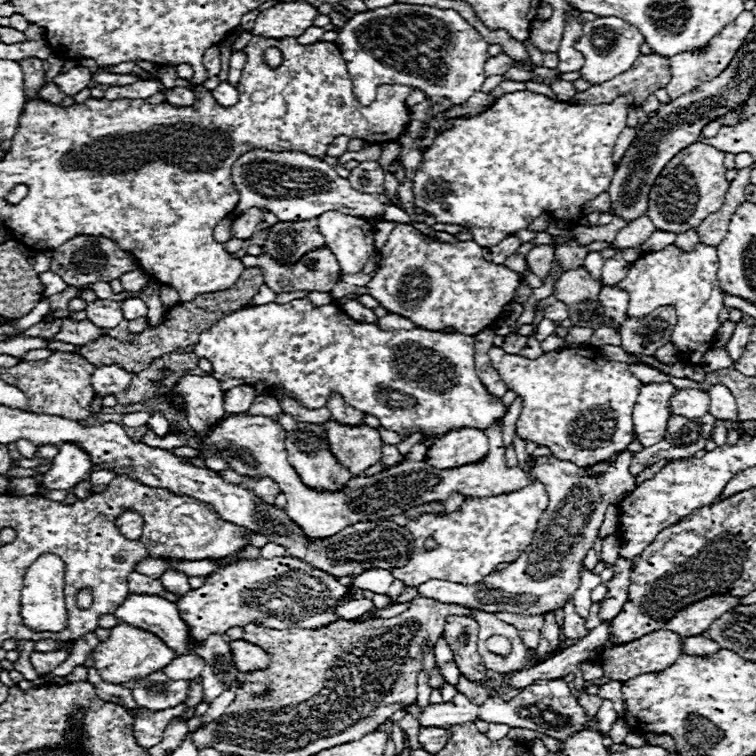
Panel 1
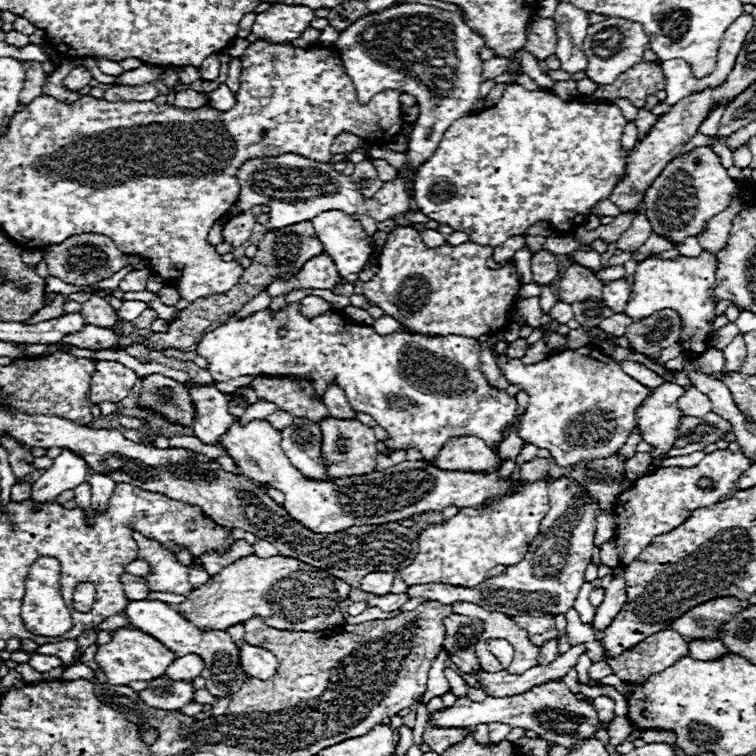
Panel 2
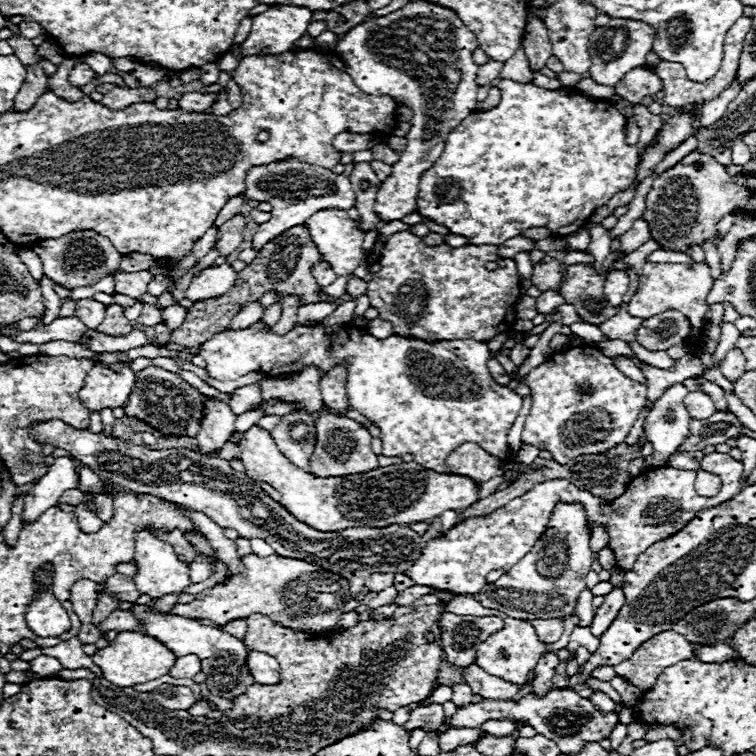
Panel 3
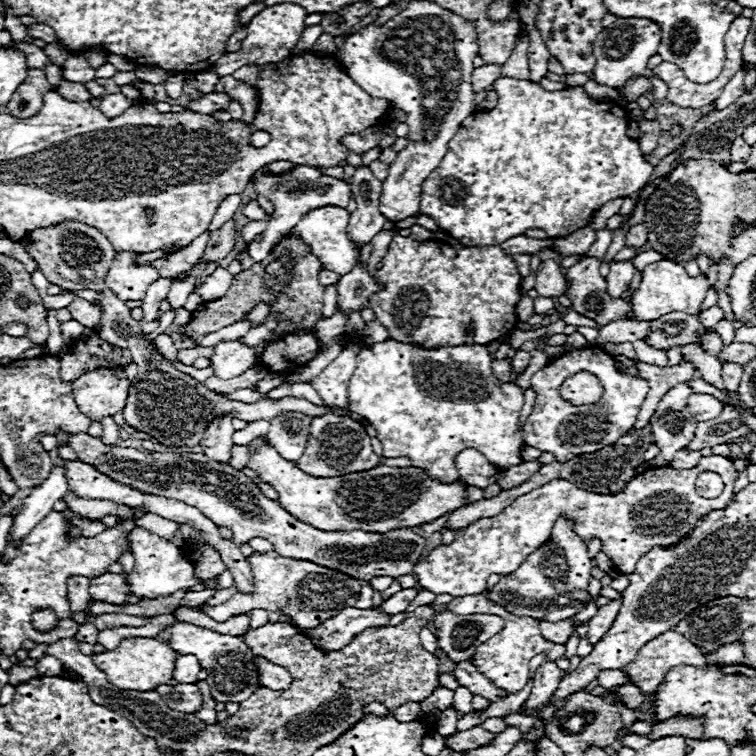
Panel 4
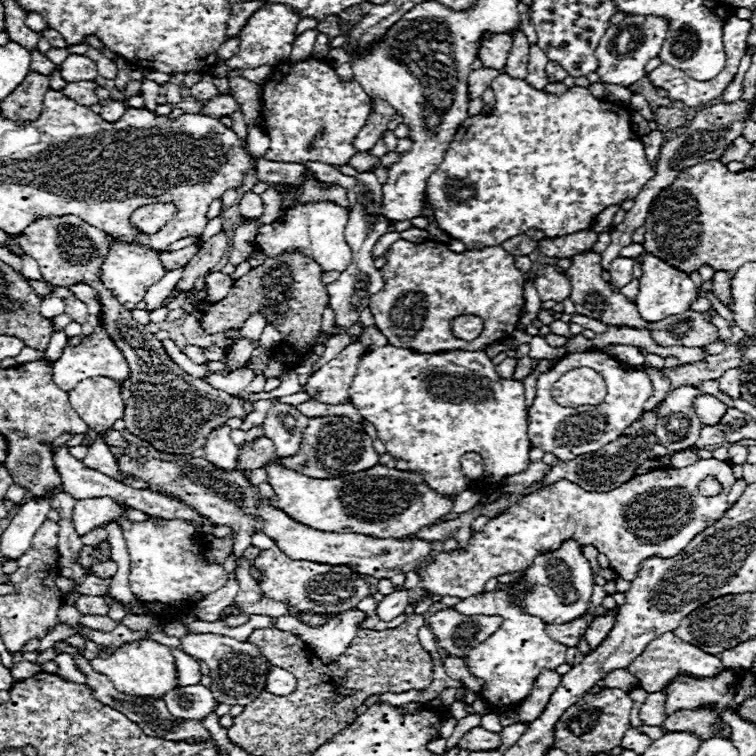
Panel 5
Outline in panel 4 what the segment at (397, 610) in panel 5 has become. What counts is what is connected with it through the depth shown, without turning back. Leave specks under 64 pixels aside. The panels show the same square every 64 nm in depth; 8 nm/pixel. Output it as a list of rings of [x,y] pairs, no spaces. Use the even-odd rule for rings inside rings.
[[[416,588],[400,590],[400,592],[396,592],[392,598],[388,598],[388,600],[380,606],[380,610],[388,612],[388,614],[400,614],[400,612],[404,612],[404,610],[408,608],[408,604],[418,596],[418,592],[420,592],[420,590],[416,590]]]

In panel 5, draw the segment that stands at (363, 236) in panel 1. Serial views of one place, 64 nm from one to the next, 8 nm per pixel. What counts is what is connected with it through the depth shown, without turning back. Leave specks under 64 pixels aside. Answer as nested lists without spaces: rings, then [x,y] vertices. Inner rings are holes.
[[[316,202],[316,204],[306,204],[306,206],[300,204],[286,212],[280,226],[274,226],[274,224],[262,226],[256,236],[256,244],[266,252],[268,258],[284,250],[298,248],[302,250],[302,254],[314,258],[322,266],[324,272],[330,272],[330,270],[344,272],[344,268],[350,266],[352,262],[352,252],[344,238],[346,222],[348,222],[348,208],[342,208],[334,202]]]

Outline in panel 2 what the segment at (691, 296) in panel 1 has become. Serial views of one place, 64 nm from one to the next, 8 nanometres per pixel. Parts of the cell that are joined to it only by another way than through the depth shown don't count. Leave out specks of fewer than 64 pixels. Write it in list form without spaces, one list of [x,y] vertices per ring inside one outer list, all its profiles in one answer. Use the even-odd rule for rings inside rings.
[[[702,250],[700,256],[688,258],[678,256],[674,260],[662,260],[658,256],[650,256],[642,262],[638,262],[634,272],[634,284],[630,292],[630,300],[626,306],[626,314],[632,320],[642,320],[650,314],[654,314],[660,308],[672,308],[680,314],[682,320],[682,334],[679,343],[690,354],[694,354],[690,360],[700,356],[708,348],[708,336],[712,332],[712,324],[716,318],[716,300],[712,298],[714,290],[714,274],[716,274],[716,258],[714,254]]]

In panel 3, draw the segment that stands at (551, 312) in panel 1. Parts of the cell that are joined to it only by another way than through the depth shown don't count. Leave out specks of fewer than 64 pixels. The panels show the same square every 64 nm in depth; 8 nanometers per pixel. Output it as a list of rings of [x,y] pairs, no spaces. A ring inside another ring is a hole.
[[[560,304],[554,314],[558,316],[558,322],[564,326],[570,326],[572,322],[580,322],[580,316],[576,314],[576,310],[570,304]]]

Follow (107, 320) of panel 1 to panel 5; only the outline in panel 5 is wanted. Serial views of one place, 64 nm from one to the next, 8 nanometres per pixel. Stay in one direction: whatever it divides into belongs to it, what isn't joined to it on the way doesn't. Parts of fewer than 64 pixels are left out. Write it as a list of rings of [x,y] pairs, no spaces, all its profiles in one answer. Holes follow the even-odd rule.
[[[72,296],[72,298],[66,298],[66,314],[74,320],[74,322],[80,322],[80,324],[84,324],[86,320],[88,320],[88,304],[86,302],[82,302],[82,300],[78,300],[76,296]]]

